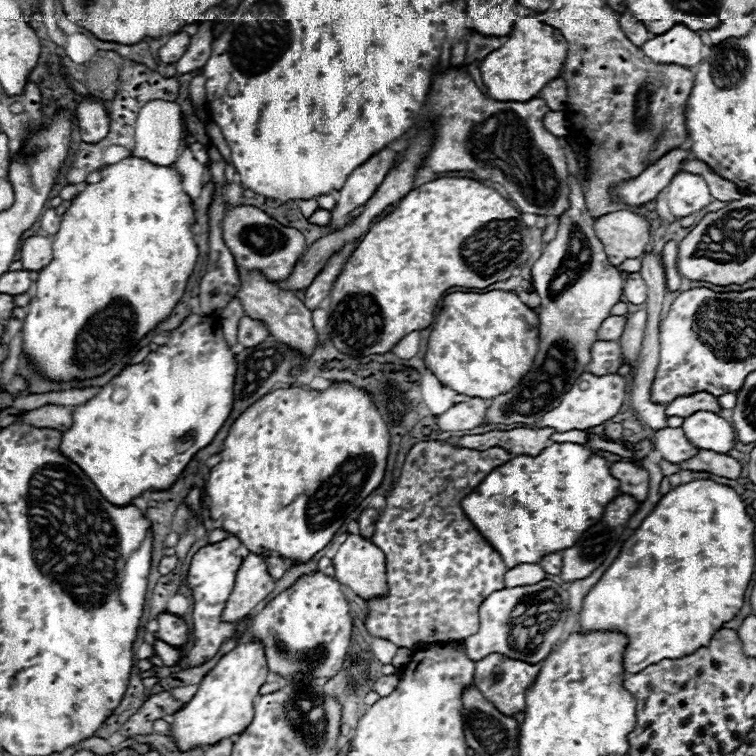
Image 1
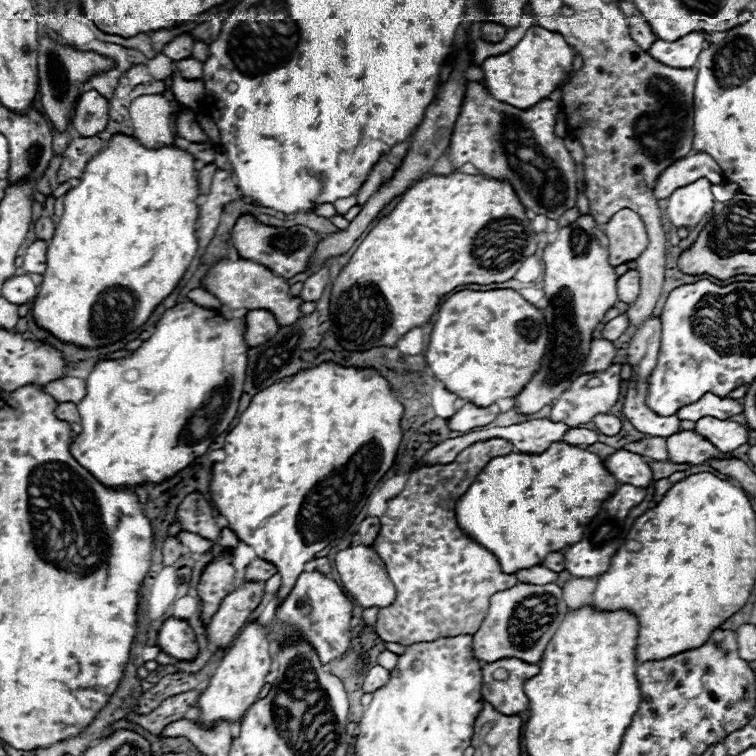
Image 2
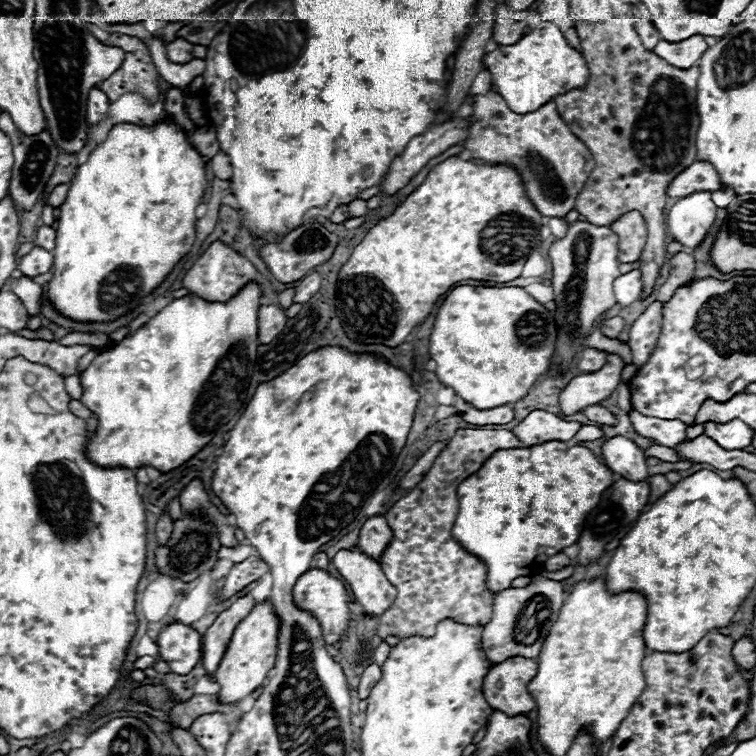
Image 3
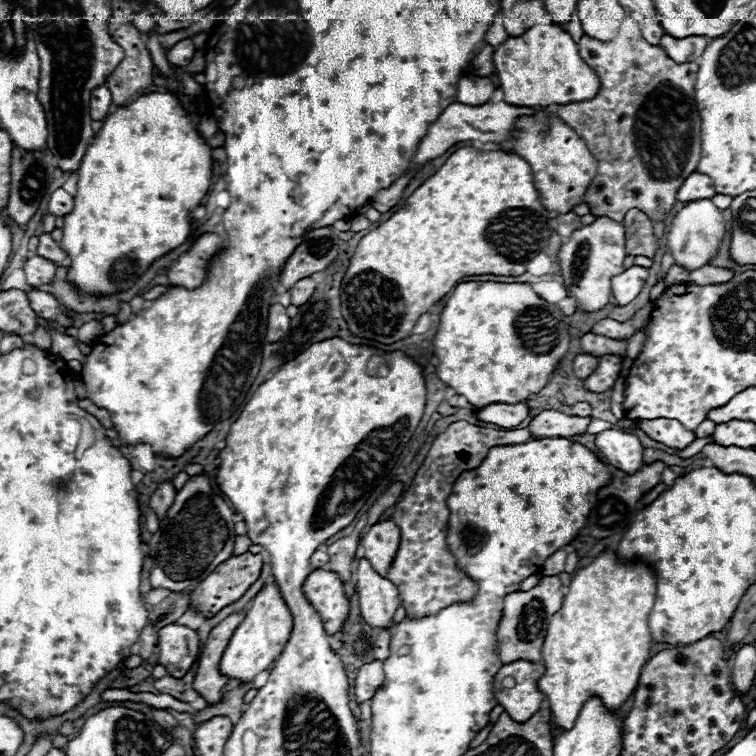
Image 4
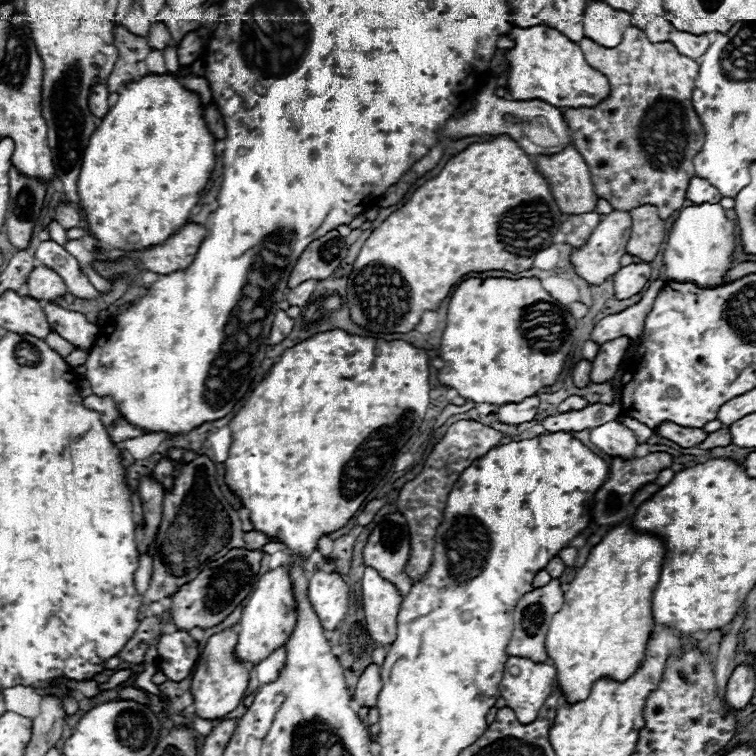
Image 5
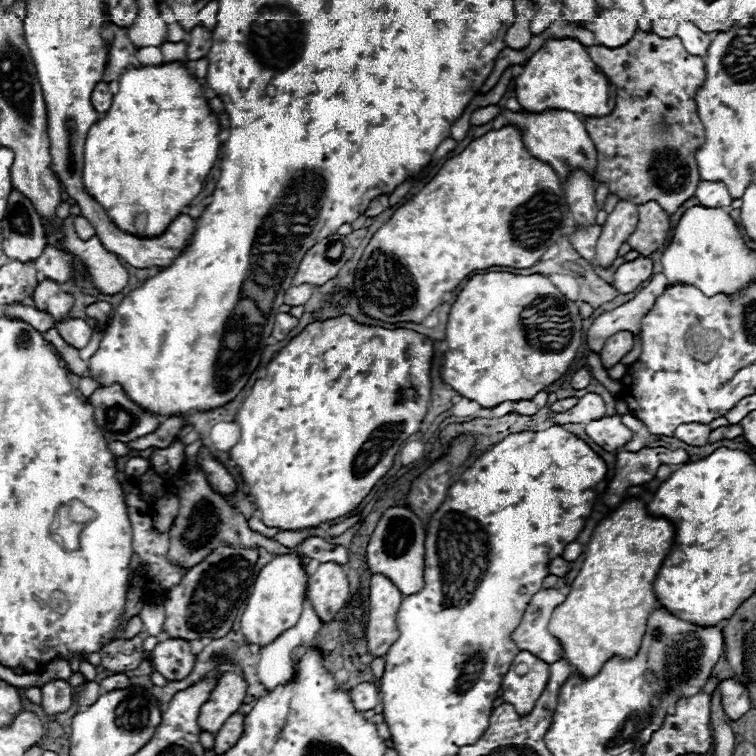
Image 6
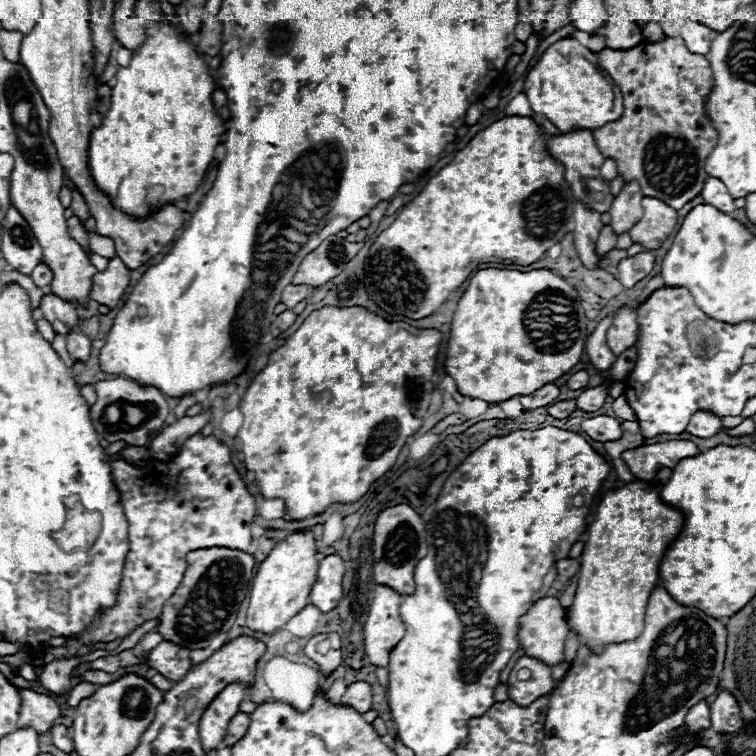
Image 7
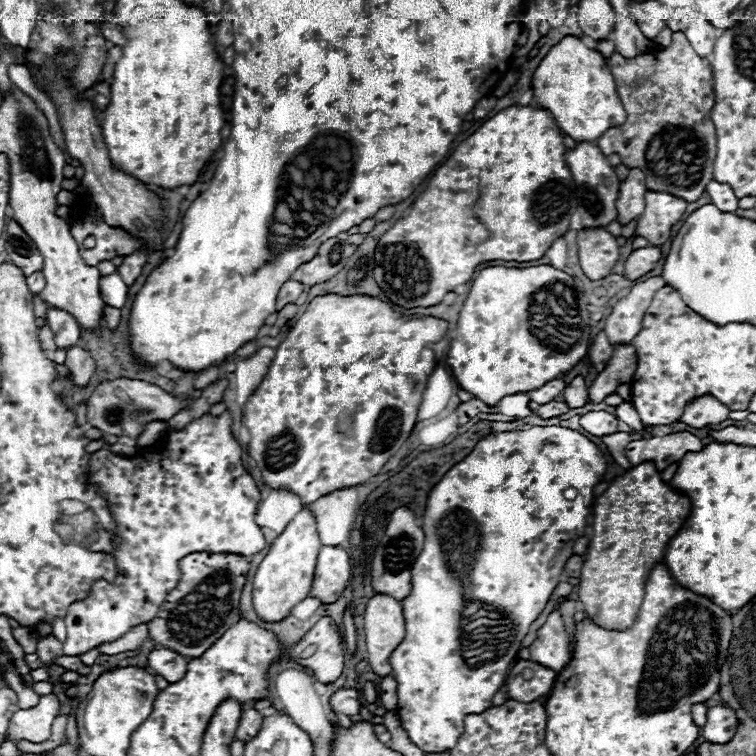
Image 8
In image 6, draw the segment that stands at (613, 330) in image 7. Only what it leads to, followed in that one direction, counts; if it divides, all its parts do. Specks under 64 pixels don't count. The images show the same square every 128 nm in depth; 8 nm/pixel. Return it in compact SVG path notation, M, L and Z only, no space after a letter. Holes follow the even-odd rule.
M618 332L614 336L610 336L604 344L604 348L600 350L600 360L604 368L612 368L614 364L618 364L630 350L634 344L634 336L630 332Z

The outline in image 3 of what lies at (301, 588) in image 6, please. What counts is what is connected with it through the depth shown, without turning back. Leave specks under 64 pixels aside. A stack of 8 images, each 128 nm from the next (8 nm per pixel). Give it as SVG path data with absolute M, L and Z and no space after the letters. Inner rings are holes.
M270 602L256 604L254 610L236 626L234 636L228 644L228 650L226 650L218 670L214 672L214 678L220 684L218 702L222 702L222 704L242 702L264 682L268 672L274 668L276 646L278 646L276 636L278 636L278 618L272 610L272 604Z

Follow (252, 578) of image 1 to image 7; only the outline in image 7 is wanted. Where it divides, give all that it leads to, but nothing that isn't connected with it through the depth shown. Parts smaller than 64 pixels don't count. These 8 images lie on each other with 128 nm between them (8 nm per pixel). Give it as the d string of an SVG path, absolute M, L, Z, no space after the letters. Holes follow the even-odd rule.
M232 682L230 686L226 686L204 710L202 718L200 718L200 740L204 750L208 752L210 748L220 748L224 734L226 734L226 726L230 722L230 718L238 712L240 702L244 700L244 686L238 682Z

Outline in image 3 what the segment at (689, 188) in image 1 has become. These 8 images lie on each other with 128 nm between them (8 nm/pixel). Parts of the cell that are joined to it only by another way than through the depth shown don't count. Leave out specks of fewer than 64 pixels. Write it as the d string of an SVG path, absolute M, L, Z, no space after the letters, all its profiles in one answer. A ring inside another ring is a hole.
M708 190L694 192L668 210L668 232L684 246L696 248L716 218L716 204Z

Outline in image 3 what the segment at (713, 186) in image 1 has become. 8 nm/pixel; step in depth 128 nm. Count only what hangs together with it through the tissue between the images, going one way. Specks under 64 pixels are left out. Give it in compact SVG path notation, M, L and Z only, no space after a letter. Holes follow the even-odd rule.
M722 188L722 190L716 190L716 192L712 194L712 200L714 200L714 204L716 204L718 208L726 208L726 206L732 202L734 196L736 196L736 194L734 194L732 188Z

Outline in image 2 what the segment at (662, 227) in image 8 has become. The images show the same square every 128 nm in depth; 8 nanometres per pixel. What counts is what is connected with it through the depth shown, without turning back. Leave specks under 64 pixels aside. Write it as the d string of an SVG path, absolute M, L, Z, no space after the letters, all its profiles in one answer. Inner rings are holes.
M628 208L616 212L606 224L604 234L608 236L608 258L612 266L620 266L624 262L636 260L648 246L646 226L640 216Z

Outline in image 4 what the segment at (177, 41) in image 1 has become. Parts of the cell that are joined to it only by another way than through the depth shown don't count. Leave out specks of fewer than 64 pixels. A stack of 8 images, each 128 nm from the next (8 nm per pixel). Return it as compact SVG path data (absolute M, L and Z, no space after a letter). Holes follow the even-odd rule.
M190 38L180 40L180 42L176 42L170 50L166 50L168 62L174 64L174 66L186 66L186 64L190 64L194 52L196 52L196 50L194 50L194 44L192 44Z

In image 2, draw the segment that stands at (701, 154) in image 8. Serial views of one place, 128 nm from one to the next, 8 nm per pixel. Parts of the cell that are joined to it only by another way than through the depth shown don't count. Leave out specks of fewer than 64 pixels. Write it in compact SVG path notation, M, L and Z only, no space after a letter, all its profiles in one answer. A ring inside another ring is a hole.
M578 12L568 18L554 16L552 20L540 18L538 22L548 30L560 32L584 60L582 68L562 90L562 112L572 134L584 148L582 164L590 216L598 224L606 224L618 210L630 208L646 224L650 242L646 252L636 260L642 290L638 300L626 310L628 322L640 328L652 316L662 292L666 260L666 234L652 188L662 170L692 150L692 94L698 72L696 68L674 70L654 60L630 38L628 26L624 22L610 22L608 14Z

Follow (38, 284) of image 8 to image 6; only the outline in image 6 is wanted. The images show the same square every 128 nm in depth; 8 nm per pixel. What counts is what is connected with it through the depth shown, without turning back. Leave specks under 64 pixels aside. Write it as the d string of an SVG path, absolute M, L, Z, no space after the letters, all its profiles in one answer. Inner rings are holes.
M46 246L46 250L36 258L36 270L44 278L64 284L72 278L72 260L74 260L74 254L62 252L54 246Z

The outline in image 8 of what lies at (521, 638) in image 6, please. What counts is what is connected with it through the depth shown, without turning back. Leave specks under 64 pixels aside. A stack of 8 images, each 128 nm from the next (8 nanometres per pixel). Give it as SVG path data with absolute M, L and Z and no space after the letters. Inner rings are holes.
M558 610L548 614L546 624L538 630L536 640L530 644L528 650L532 662L552 668L554 672L560 672L570 662L566 626Z

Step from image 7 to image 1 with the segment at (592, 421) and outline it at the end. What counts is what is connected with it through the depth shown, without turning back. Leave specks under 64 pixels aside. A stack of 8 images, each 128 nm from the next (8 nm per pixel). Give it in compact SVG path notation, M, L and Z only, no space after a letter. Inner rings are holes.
M616 462L610 466L610 472L620 482L620 492L630 494L642 504L648 496L648 472L640 466L634 466L630 462Z

